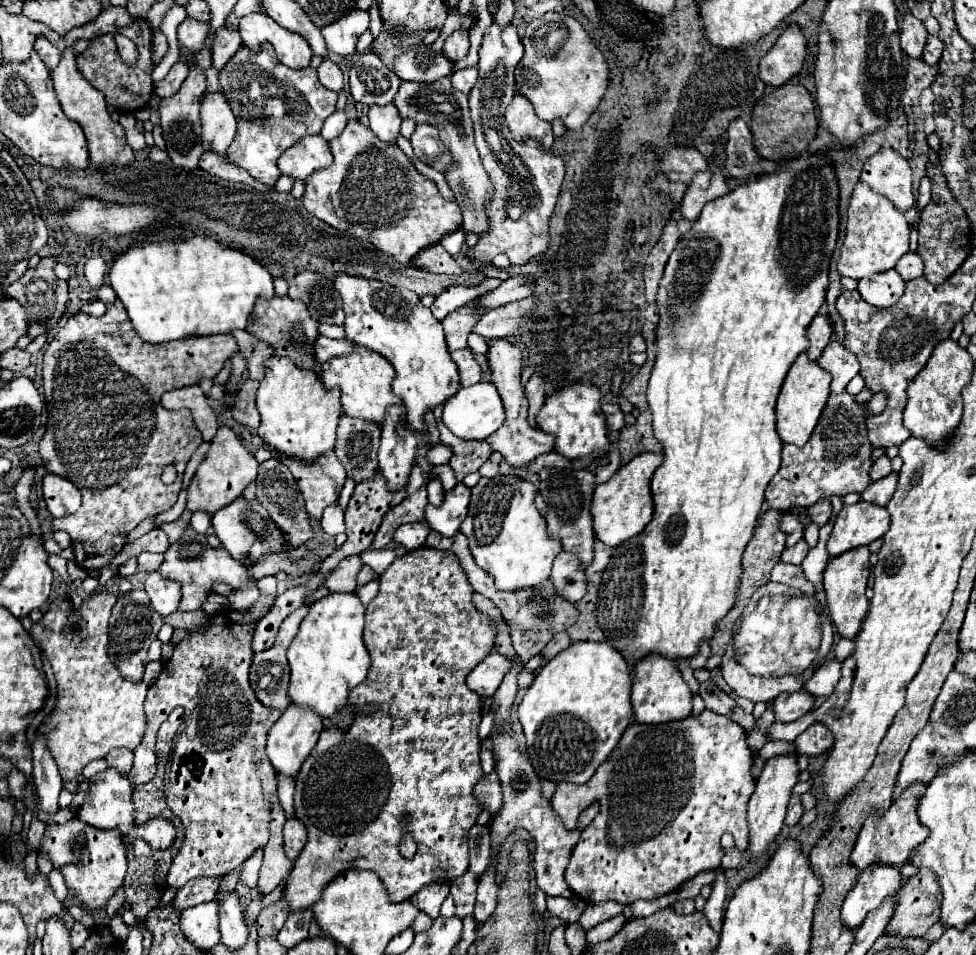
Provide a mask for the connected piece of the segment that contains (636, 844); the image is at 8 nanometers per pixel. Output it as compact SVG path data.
M708 709L702 713L704 721L702 717L688 715L686 719L662 725L632 723L622 735L618 747L588 783L558 785L552 797L552 807L568 829L576 829L578 817L584 809L592 803L600 805L598 815L582 829L580 841L574 847L566 869L566 883L586 903L612 899L628 905L638 899L658 899L672 893L694 875L720 867L724 857L720 839L724 833L732 833L740 851L746 849L750 831L746 825L746 805L756 787L750 775L754 757L746 745L746 733L738 723Z

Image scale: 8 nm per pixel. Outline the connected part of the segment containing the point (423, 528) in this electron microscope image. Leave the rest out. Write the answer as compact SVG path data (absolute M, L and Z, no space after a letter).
M420 521L420 523L414 523L414 525L400 525L394 533L394 539L402 539L402 545L412 551L412 549L418 549L424 545L426 537L430 533L430 525L426 521Z

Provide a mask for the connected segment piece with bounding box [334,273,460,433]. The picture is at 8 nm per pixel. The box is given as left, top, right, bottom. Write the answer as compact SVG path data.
M344 273L336 275L334 285L344 301L346 339L378 351L394 365L398 379L392 381L392 389L408 407L410 427L418 433L424 433L424 415L444 405L446 399L460 389L458 367L450 357L442 323L410 289L396 289L382 281L350 277Z

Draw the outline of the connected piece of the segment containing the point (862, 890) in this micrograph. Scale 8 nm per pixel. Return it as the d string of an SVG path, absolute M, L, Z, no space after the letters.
M870 865L866 871L862 871L854 889L846 895L846 901L842 905L842 921L846 929L858 929L866 913L874 911L888 895L898 891L900 885L902 877L898 873L898 867Z

